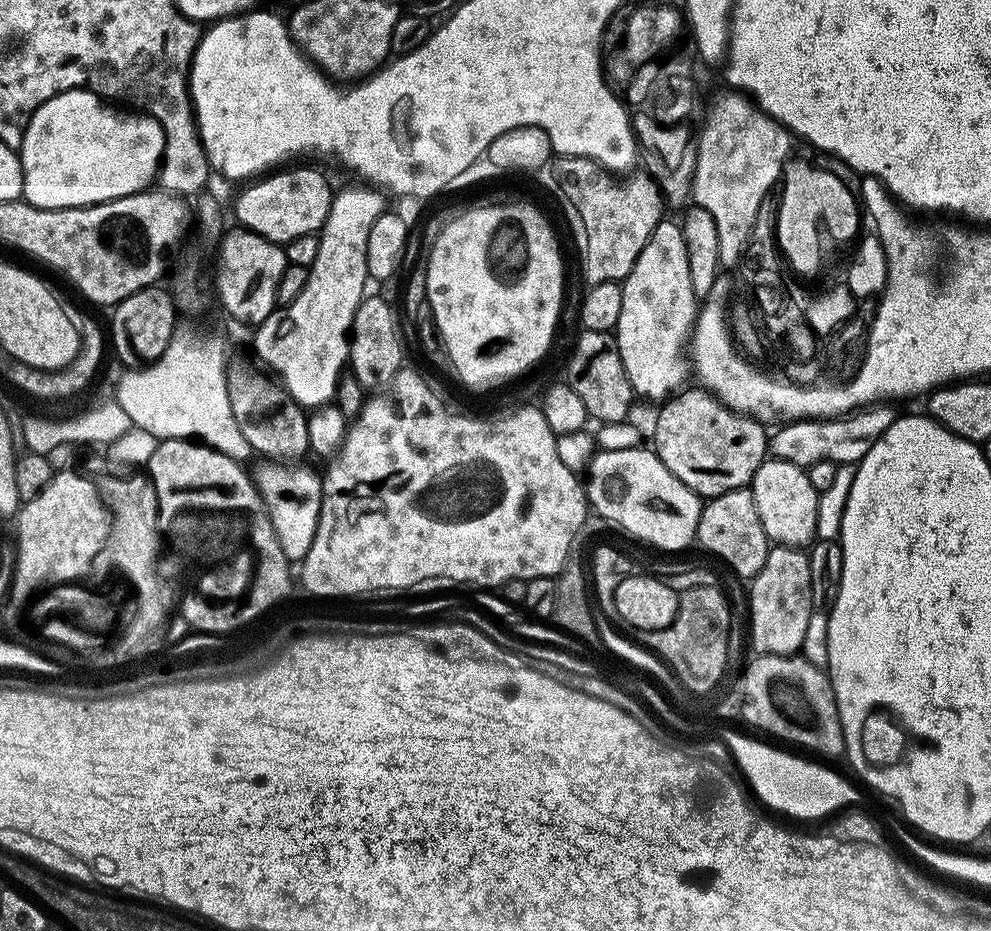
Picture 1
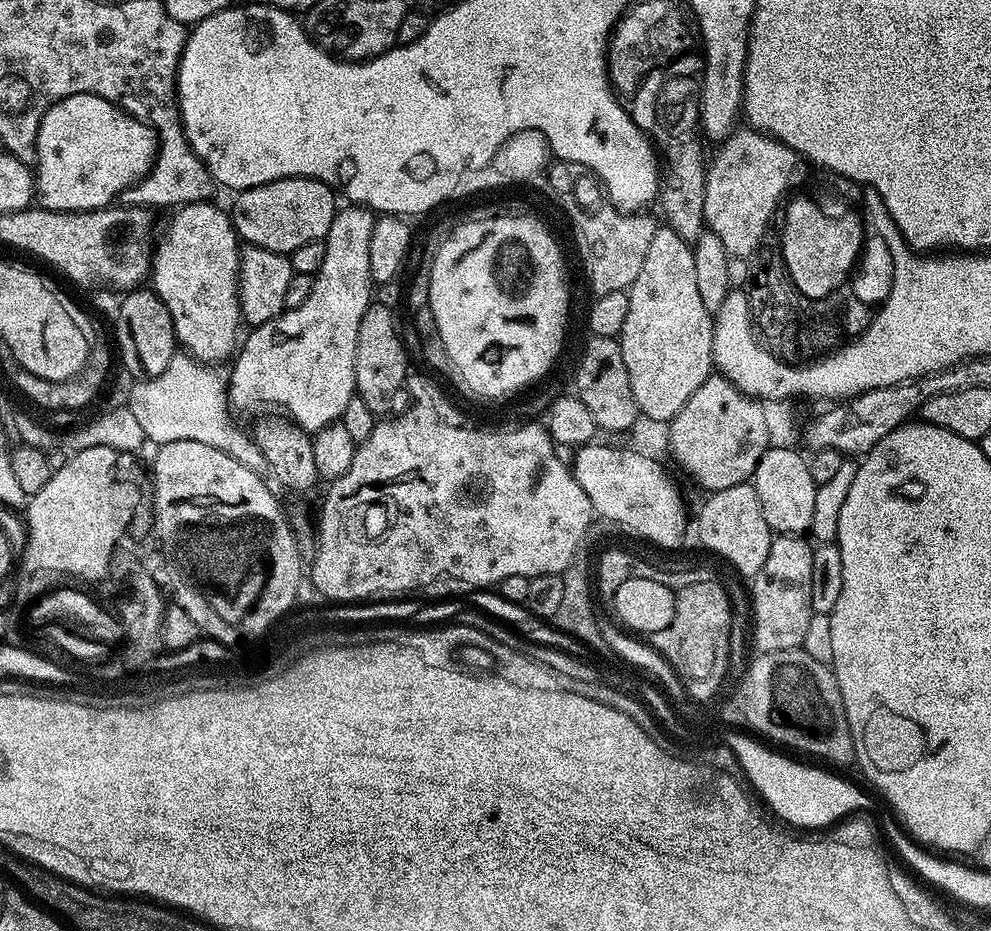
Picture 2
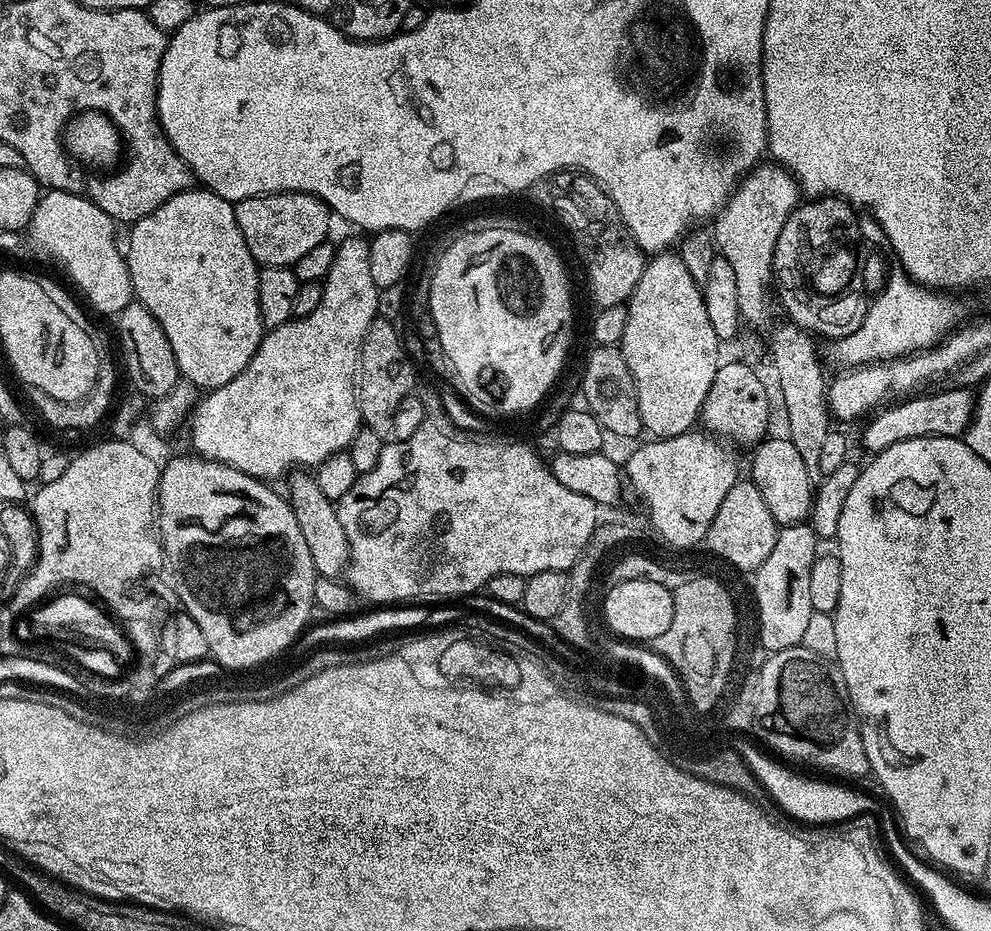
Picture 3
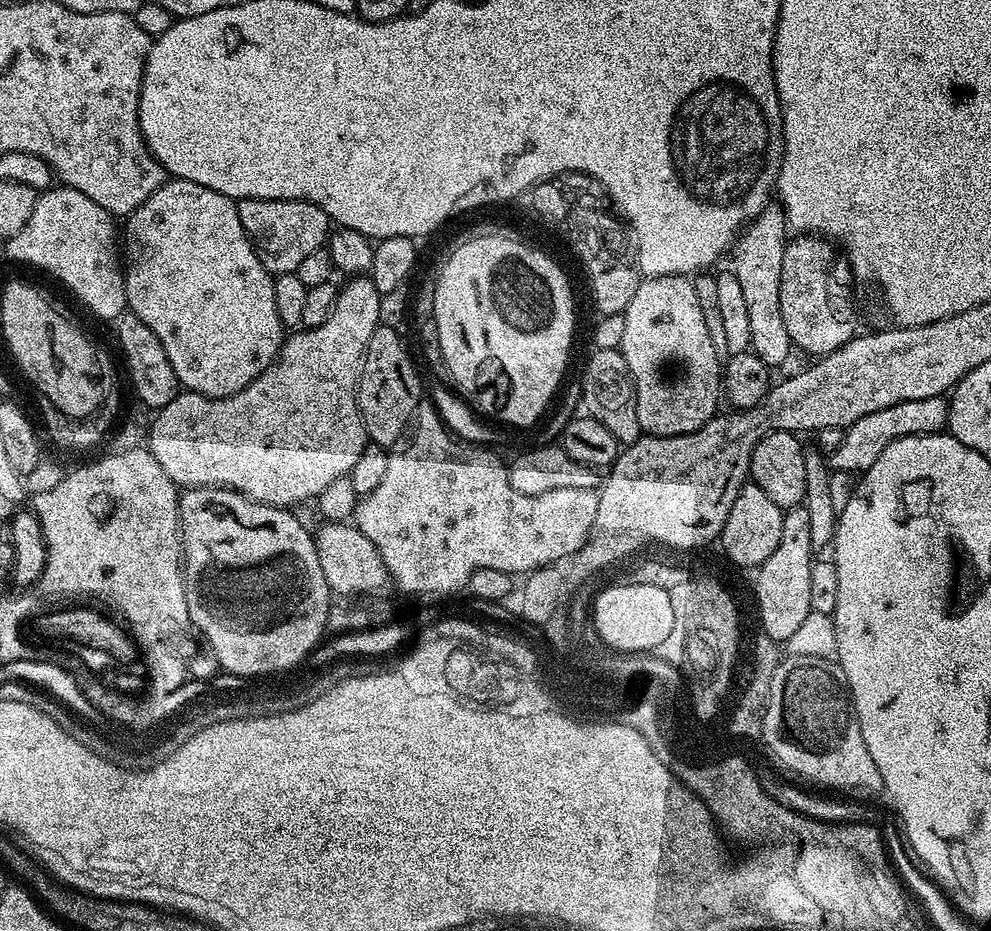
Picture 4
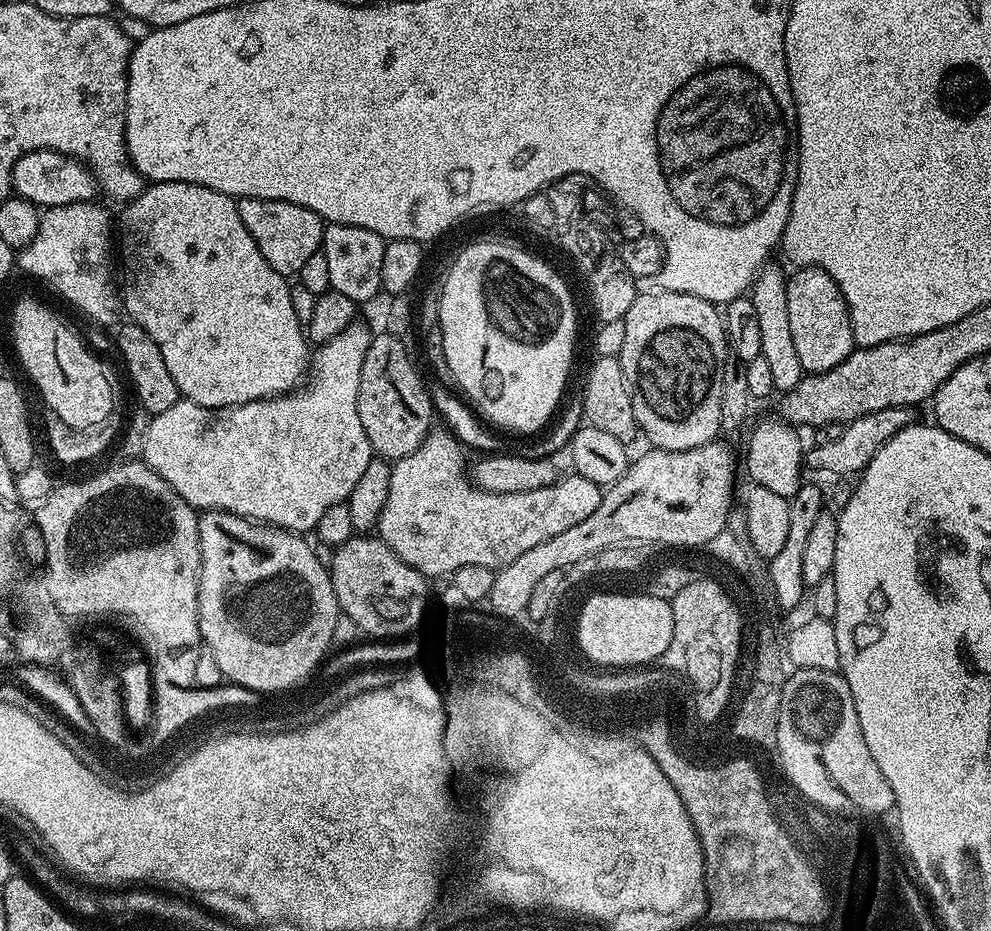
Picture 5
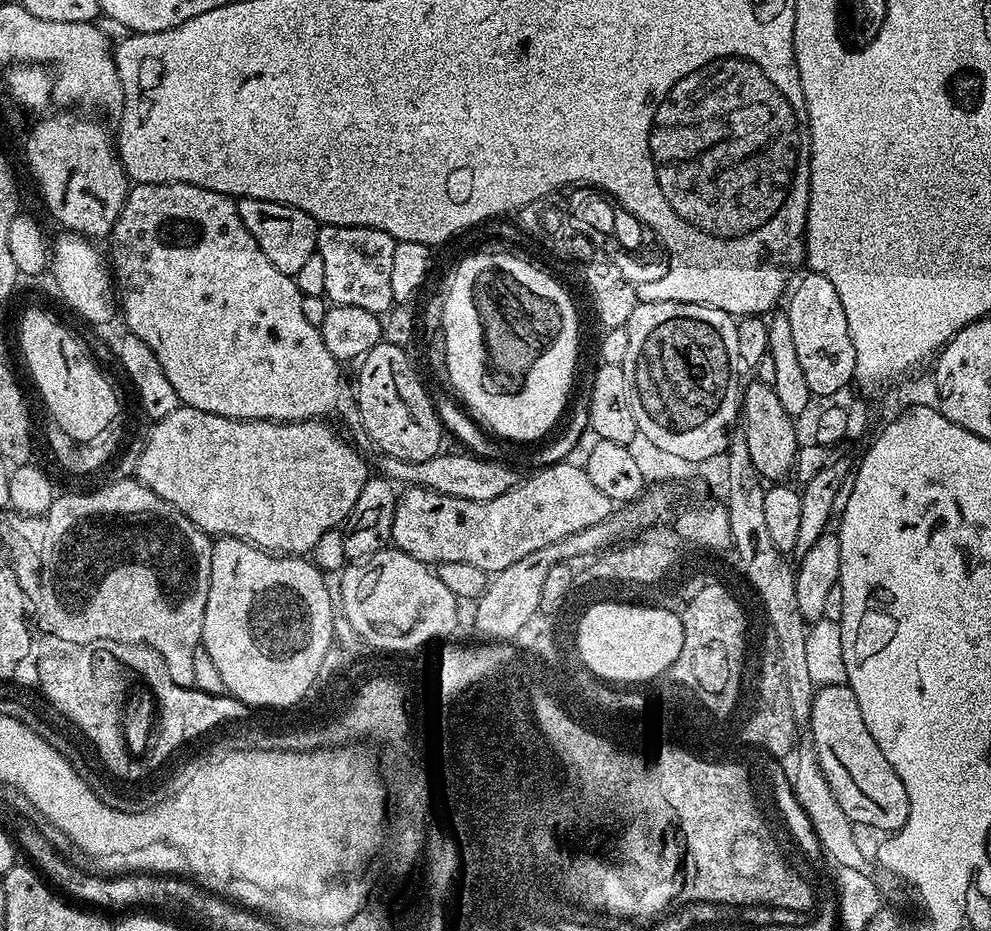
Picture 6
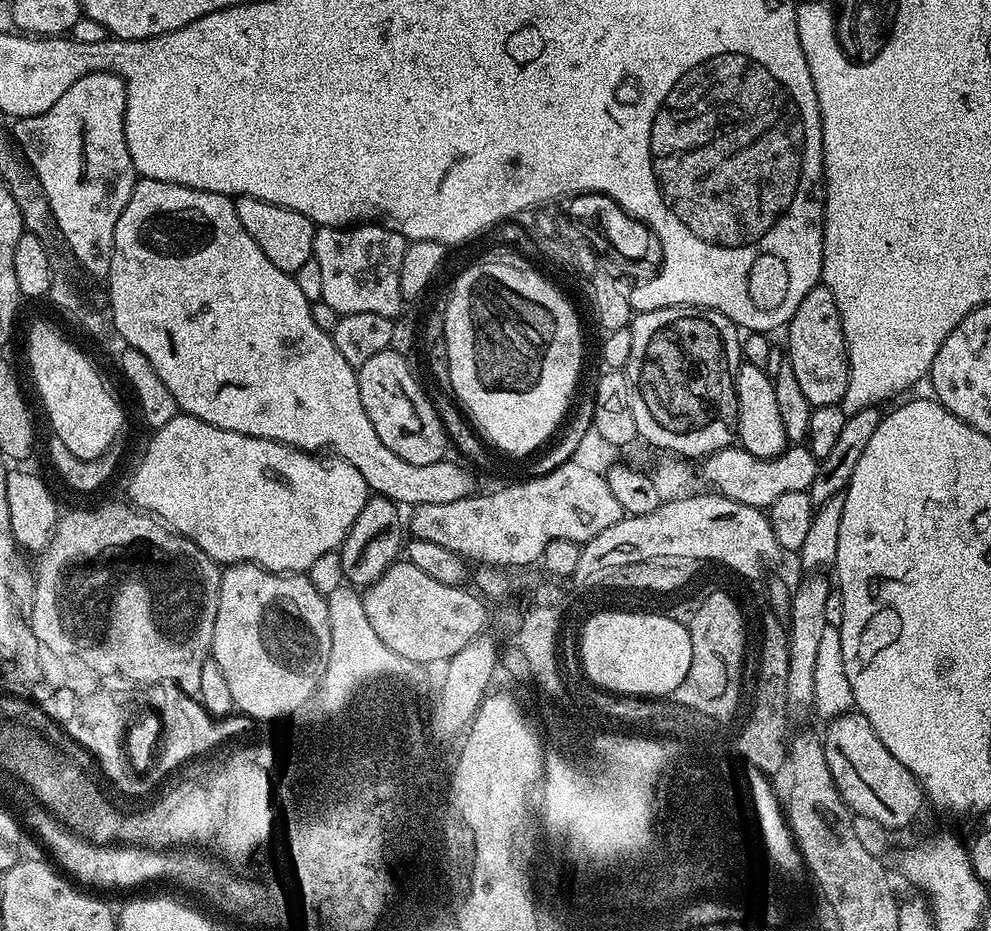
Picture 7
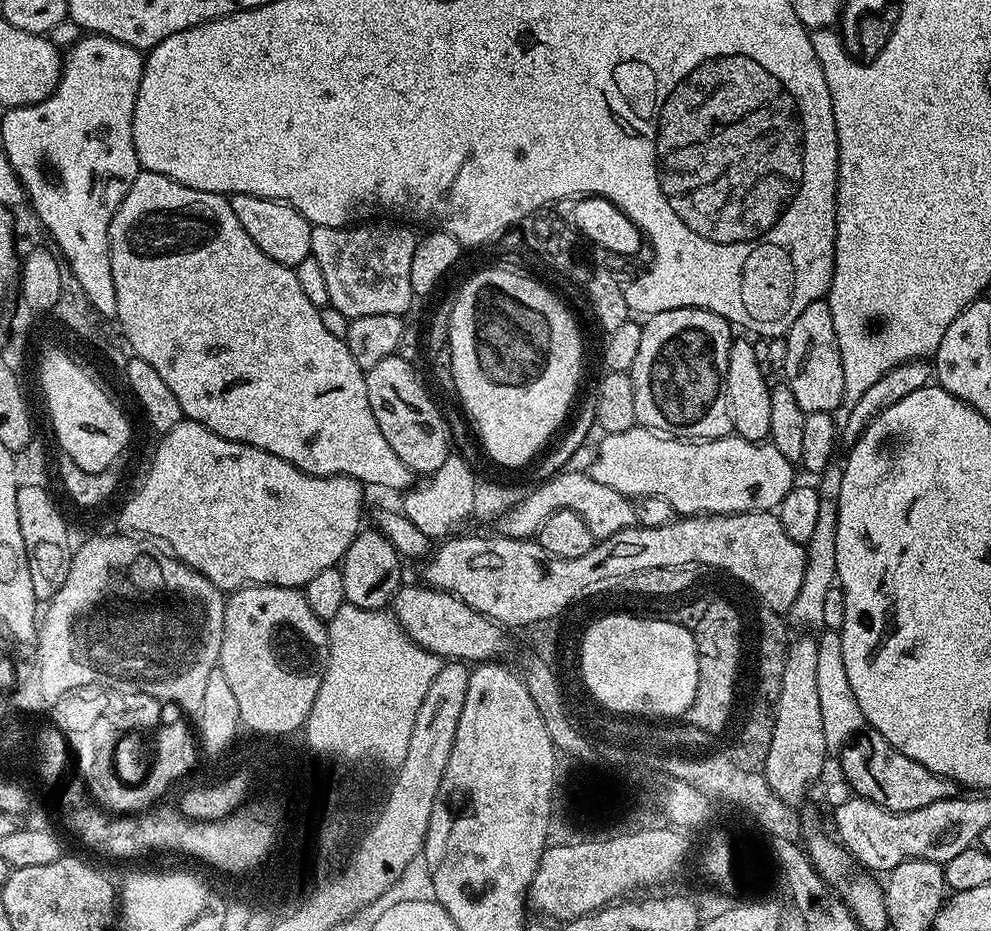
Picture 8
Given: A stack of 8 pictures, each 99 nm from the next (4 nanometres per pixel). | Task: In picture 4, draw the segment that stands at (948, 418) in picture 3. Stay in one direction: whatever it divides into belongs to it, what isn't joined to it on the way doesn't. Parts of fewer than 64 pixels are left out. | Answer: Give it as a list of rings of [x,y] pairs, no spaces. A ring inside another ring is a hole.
[[[944,396],[934,398],[914,398],[914,402],[894,402],[886,410],[874,410],[866,418],[858,418],[849,428],[844,429],[844,437],[838,450],[830,453],[831,467],[838,471],[863,474],[874,466],[878,454],[890,446],[890,442],[907,436],[934,436],[943,433],[948,426],[948,400]]]

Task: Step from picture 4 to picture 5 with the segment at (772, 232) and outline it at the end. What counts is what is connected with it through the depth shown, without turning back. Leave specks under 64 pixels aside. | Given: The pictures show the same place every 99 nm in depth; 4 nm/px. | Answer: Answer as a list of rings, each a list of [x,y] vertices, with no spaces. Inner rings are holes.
[[[769,262],[756,273],[752,281],[750,295],[754,302],[754,310],[758,314],[762,350],[760,356],[766,358],[770,366],[770,374],[774,377],[773,389],[783,394],[790,391],[806,375],[802,362],[798,362],[798,353],[794,346],[794,337],[790,331],[790,313],[786,302],[788,282],[786,272],[783,272],[775,262]]]

